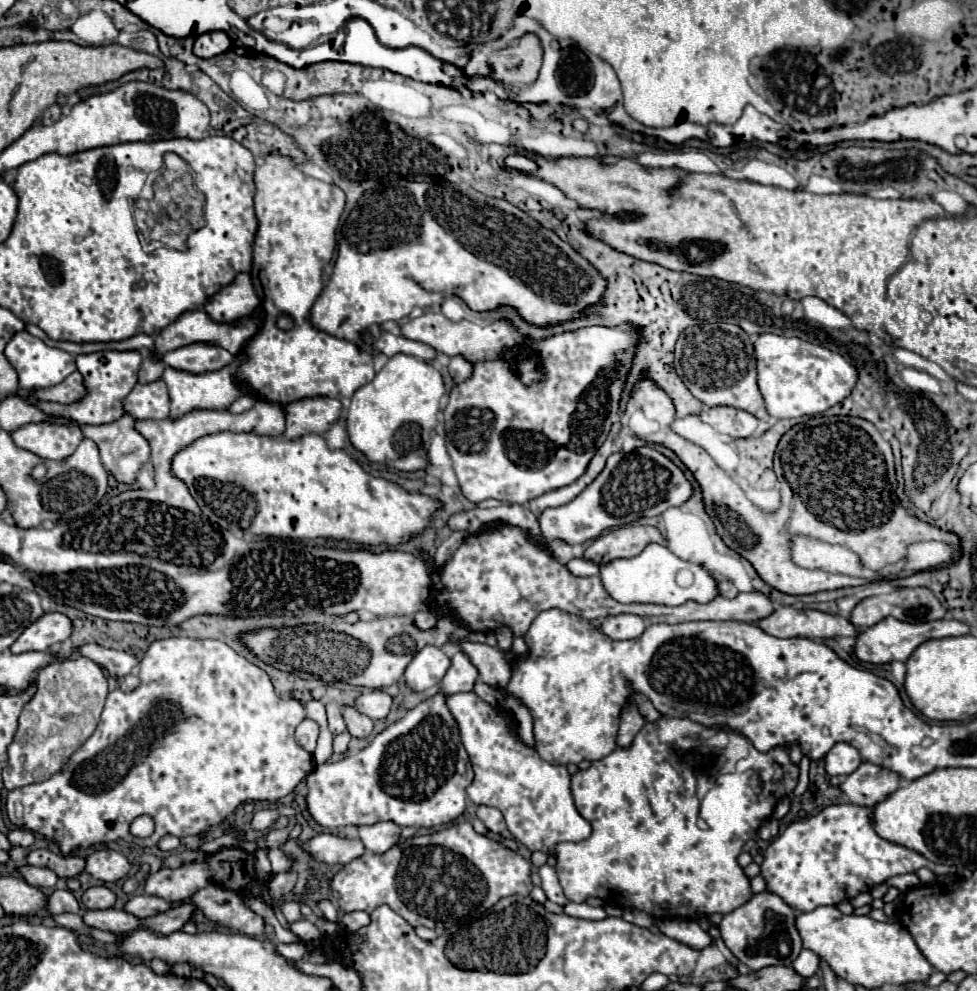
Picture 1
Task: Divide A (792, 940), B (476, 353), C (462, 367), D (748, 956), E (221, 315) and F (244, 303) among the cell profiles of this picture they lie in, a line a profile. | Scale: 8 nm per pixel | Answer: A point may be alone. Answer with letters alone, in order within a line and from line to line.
A D
B
C
E F

